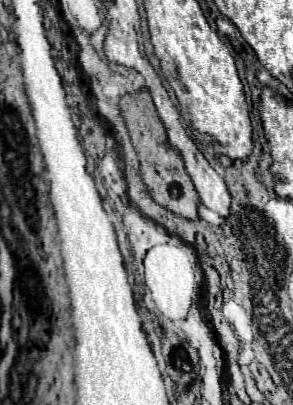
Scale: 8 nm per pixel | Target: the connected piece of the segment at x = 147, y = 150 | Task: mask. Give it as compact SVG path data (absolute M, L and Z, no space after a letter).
M146 88L126 94L120 98L120 110L122 118L126 122L130 140L134 144L134 150L140 160L140 174L142 182L146 184L150 196L156 204L164 206L166 210L174 212L180 218L198 220L198 194L194 194L194 184L190 182L190 176L186 174L182 166L182 158L178 158L178 152L166 142L166 130L154 110L154 102L150 102L150 94L146 94Z

